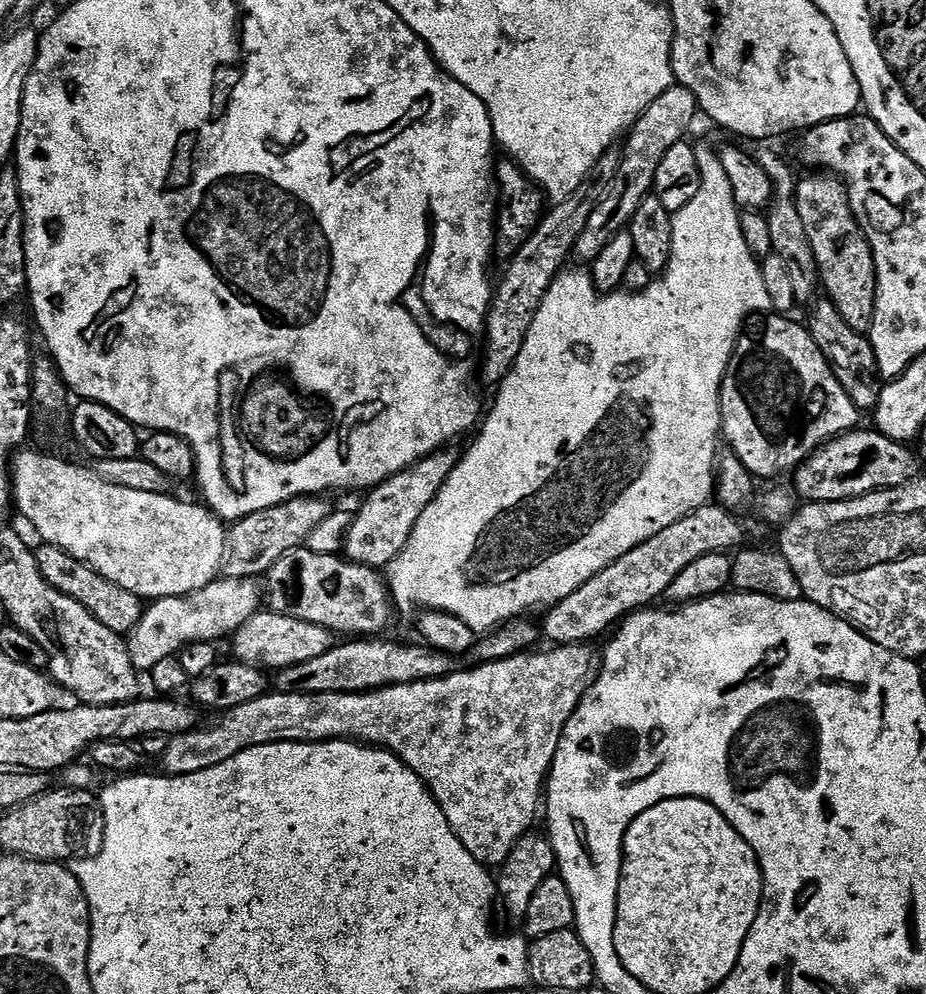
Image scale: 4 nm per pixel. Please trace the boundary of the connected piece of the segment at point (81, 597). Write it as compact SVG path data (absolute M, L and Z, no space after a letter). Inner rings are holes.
M40 546L35 549L35 553L42 578L50 586L54 586L54 590L66 594L66 598L74 598L78 606L86 606L86 610L90 610L90 614L94 614L94 618L98 618L102 626L121 634L127 634L140 620L145 605L140 597L130 594L130 590L122 590L122 586L114 586L114 582L102 578L94 570L90 570L90 566L78 562L60 548Z

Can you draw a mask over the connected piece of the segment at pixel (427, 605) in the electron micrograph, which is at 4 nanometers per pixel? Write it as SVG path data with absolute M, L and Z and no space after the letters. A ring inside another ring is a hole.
M700 146L696 148L696 157L700 167L698 194L694 194L694 198L690 198L690 202L686 202L686 206L673 215L670 262L662 275L653 279L649 288L641 292L617 291L614 296L616 304L612 304L613 297L600 293L594 286L591 271L564 270L550 286L546 298L542 298L542 306L538 306L530 334L526 334L526 342L522 345L522 354L518 354L518 362L514 362L508 377L499 384L497 392L500 393L492 409L489 412L487 409L475 433L476 441L469 446L468 453L465 451L461 455L450 478L446 478L442 490L438 490L434 502L422 510L422 518L418 518L418 526L414 526L410 540L386 569L390 599L399 611L401 608L408 612L413 604L416 610L449 612L462 618L462 622L466 622L466 626L477 634L491 634L500 625L523 617L524 608L543 609L574 594L578 586L590 582L594 574L618 562L622 554L630 554L634 546L642 546L642 542L654 538L654 534L666 530L666 526L674 526L674 522L713 499L718 463L716 447L722 444L720 384L724 381L732 352L745 327L744 319L751 312L771 313L772 307L766 285L762 282L761 261L750 254L750 246L746 246L746 238L742 238L740 212L719 155Z

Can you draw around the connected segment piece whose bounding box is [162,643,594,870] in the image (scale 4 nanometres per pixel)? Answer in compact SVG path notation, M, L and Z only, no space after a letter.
M587 643L562 644L549 647L549 652L536 652L537 650L525 650L518 656L511 656L505 660L491 660L489 664L477 663L476 668L468 668L465 672L453 670L449 676L442 676L439 680L416 680L413 684L389 684L386 688L378 688L374 692L327 692L326 694L290 694L289 692L277 692L269 690L264 695L254 698L254 702L239 704L219 717L217 724L208 724L192 728L189 732L183 732L171 737L164 745L162 763L163 771L169 776L185 776L186 774L198 774L202 770L210 770L238 754L242 750L250 750L254 746L266 746L267 744L319 744L322 740L355 740L358 744L379 746L387 748L389 752L399 756L407 768L414 770L418 778L432 792L432 797L438 802L442 814L446 814L446 822L454 830L454 834L470 850L470 854L476 861L489 870L499 869L510 858L512 848L524 836L533 831L532 823L536 820L536 811L542 808L542 793L546 788L548 771L552 769L554 754L558 754L558 742L564 737L566 722L574 714L574 710L580 705L580 699L589 695L594 683L594 668L592 672L592 652Z

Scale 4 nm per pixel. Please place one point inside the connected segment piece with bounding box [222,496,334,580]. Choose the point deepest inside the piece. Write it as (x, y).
(251, 545)

